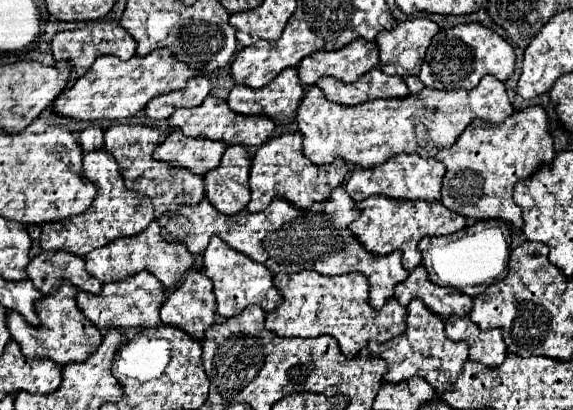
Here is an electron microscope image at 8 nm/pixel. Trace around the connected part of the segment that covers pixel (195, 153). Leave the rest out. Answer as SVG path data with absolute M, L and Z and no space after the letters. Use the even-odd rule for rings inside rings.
M172 132L166 142L154 150L152 156L154 160L164 160L204 176L208 170L218 168L224 150L226 144L214 144L212 140L202 138L184 138L182 132Z

